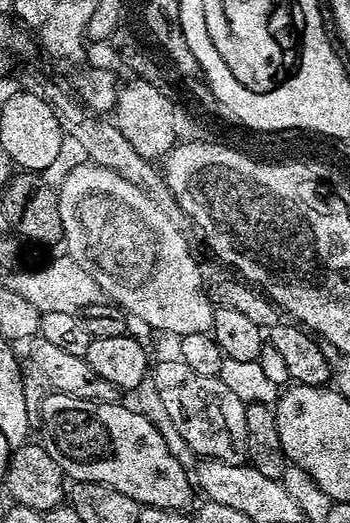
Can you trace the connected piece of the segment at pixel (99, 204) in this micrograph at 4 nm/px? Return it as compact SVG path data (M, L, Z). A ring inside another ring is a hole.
M92 162L76 166L57 188L57 197L59 214L63 218L64 251L95 278L112 303L120 305L130 317L138 316L143 323L161 332L170 332L173 338L212 329L215 304L205 293L201 268L184 234L177 229L176 222L165 213L167 211L162 205L153 202L146 193L115 171Z

